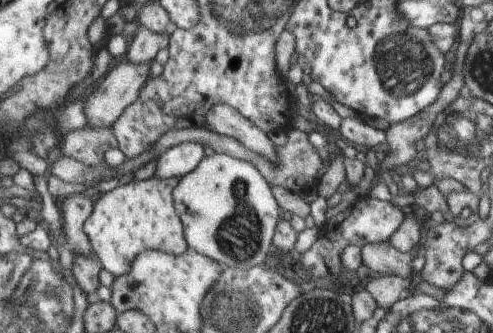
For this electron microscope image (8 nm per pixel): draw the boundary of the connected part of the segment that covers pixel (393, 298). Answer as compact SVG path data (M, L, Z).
M379 274L373 275L365 290L378 300L379 307L389 310L399 300L413 296L413 292L407 289L410 285L411 279Z

